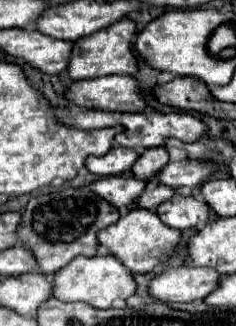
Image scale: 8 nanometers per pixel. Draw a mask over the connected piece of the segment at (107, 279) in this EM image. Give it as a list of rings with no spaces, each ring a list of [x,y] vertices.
[[[77,256],[53,278],[53,296],[63,302],[87,302],[93,308],[111,308],[115,300],[127,300],[137,290],[133,272],[127,270],[115,256]]]

